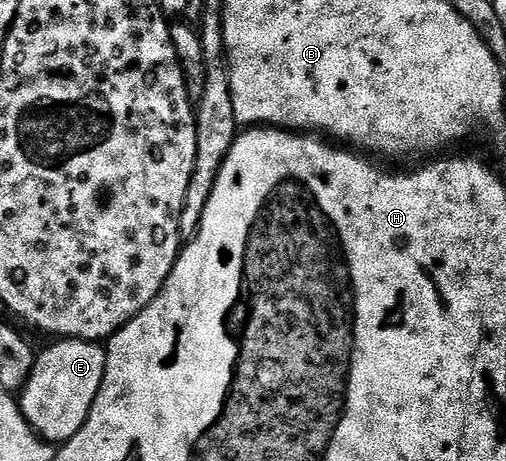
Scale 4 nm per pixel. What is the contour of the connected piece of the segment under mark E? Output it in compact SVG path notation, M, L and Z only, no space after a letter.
M57 339L49 344L53 345L36 354L31 375L19 394L19 404L25 421L43 440L64 443L83 427L95 395L99 395L105 374L106 346L72 339Z

